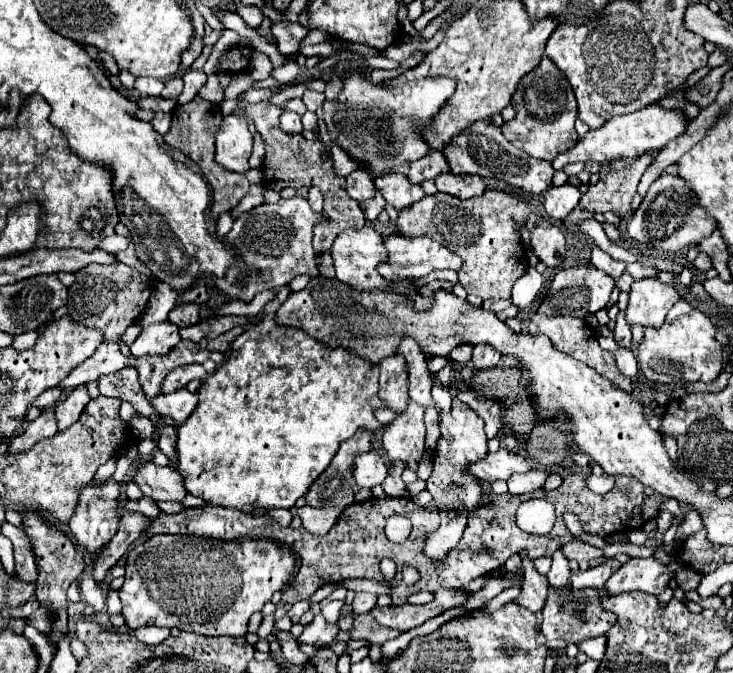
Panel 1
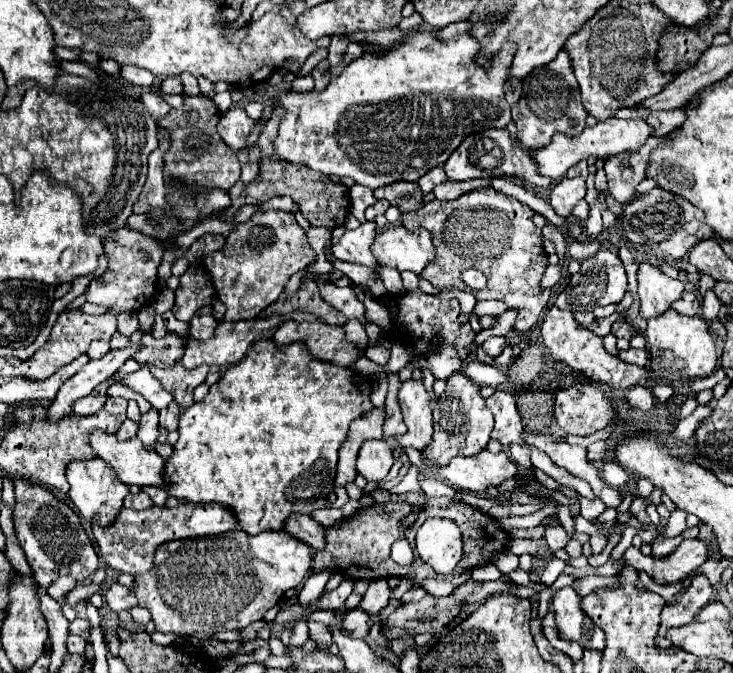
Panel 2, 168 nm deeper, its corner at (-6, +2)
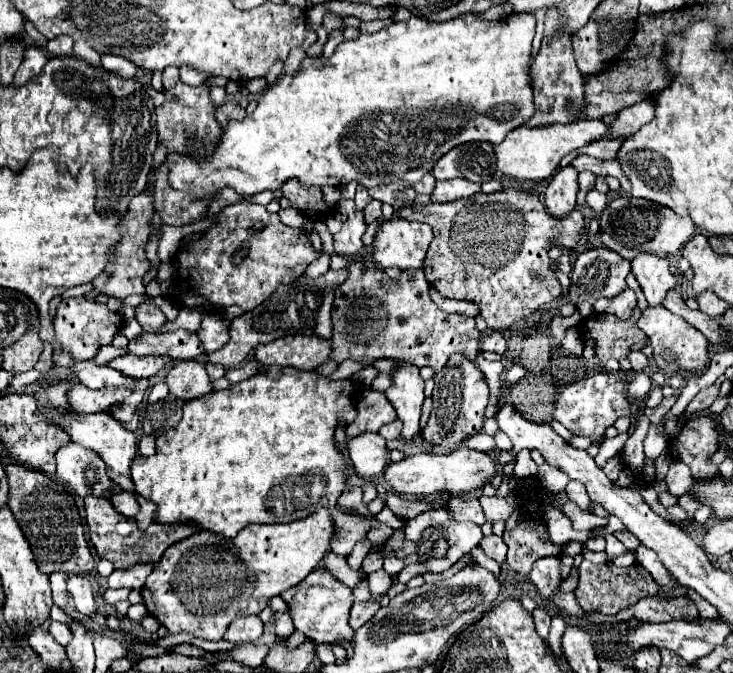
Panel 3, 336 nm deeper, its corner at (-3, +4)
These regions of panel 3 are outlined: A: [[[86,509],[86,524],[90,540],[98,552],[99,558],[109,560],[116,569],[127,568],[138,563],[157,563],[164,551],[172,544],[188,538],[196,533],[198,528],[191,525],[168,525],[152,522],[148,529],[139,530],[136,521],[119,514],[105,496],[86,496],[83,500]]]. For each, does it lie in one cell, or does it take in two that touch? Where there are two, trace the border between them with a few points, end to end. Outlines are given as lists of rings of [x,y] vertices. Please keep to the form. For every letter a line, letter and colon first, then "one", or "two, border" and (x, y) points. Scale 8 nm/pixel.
A: one

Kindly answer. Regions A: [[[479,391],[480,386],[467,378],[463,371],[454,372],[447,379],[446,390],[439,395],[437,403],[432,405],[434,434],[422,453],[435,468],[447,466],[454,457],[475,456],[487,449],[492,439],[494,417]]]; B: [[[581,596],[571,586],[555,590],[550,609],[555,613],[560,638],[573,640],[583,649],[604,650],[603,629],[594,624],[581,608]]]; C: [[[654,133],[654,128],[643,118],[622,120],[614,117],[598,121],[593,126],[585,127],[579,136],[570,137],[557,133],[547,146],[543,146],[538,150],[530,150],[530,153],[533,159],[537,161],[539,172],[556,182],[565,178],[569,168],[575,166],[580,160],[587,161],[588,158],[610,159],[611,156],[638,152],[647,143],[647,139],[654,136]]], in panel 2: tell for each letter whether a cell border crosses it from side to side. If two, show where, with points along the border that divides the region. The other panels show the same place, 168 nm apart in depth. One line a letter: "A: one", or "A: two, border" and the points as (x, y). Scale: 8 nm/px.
A: one
B: one
C: one

